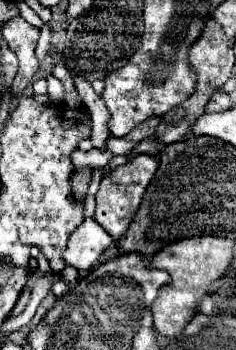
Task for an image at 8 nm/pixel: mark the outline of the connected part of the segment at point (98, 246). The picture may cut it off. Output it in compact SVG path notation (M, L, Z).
M86 218L70 236L68 246L64 250L66 266L74 266L76 270L90 270L98 264L100 256L110 248L110 234L98 226L94 218Z

